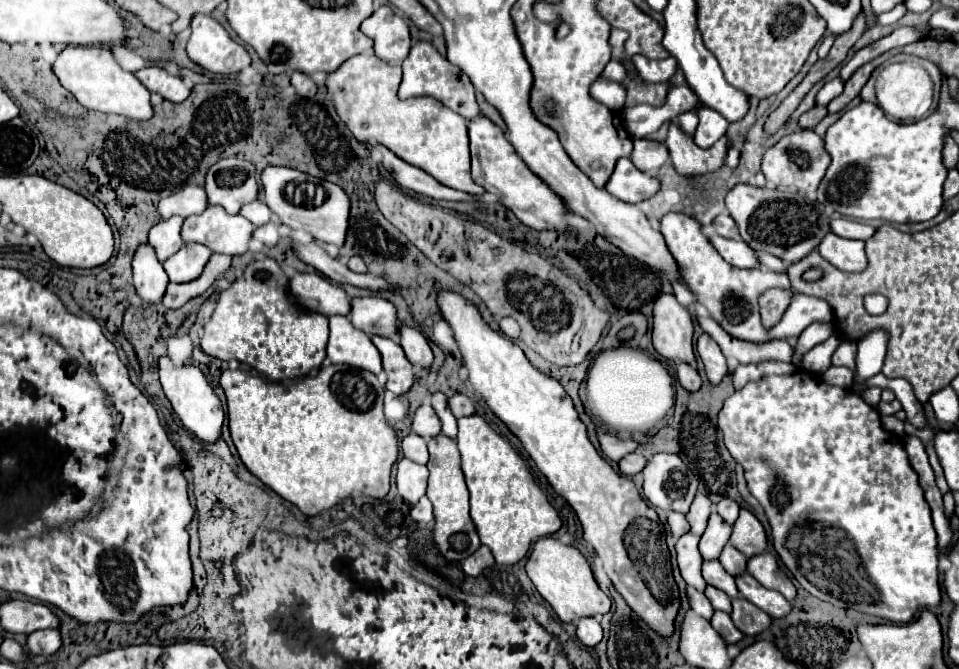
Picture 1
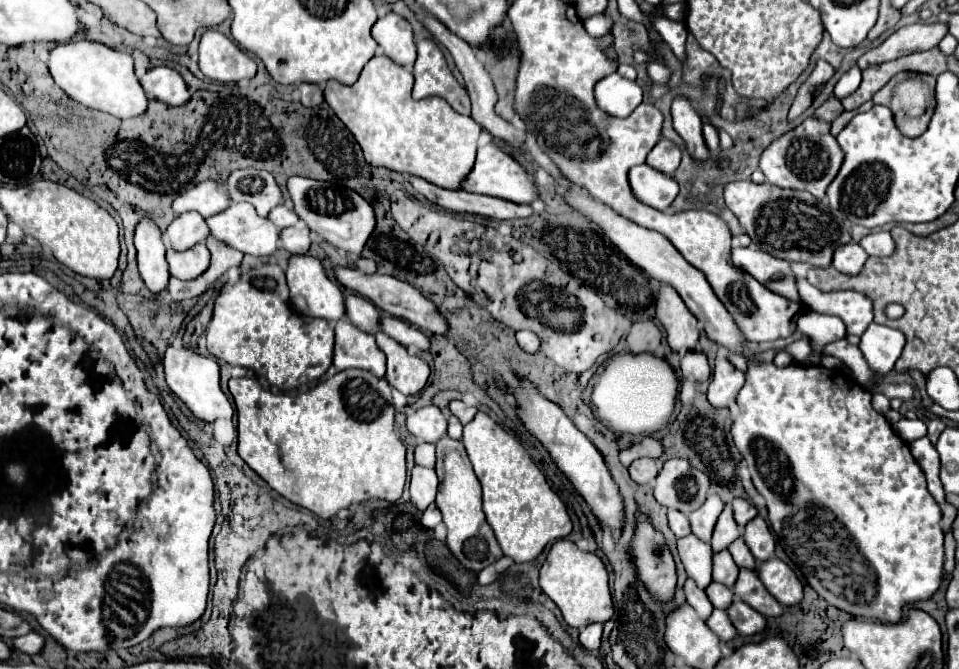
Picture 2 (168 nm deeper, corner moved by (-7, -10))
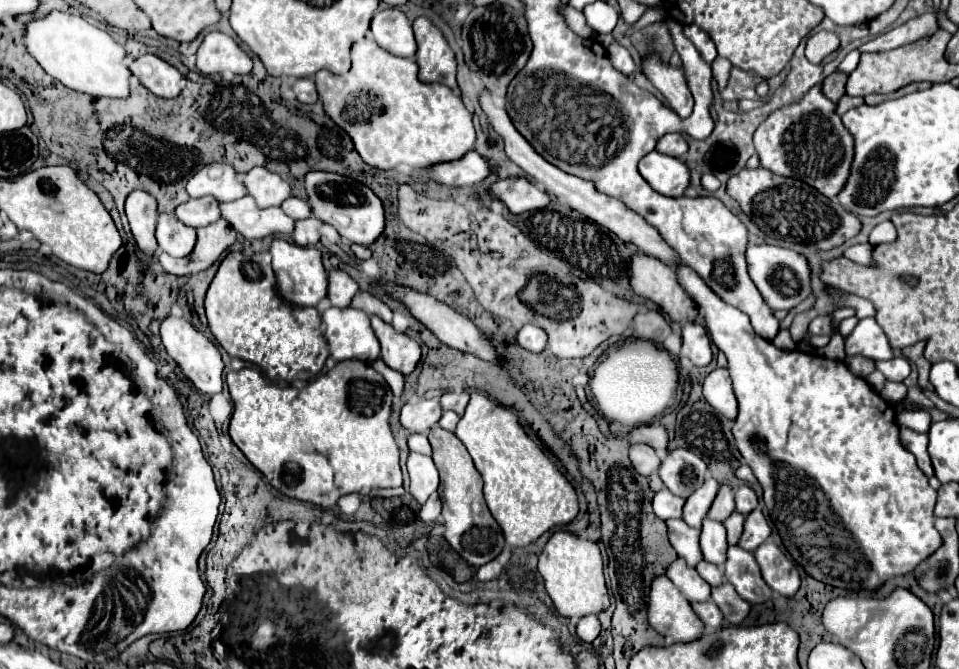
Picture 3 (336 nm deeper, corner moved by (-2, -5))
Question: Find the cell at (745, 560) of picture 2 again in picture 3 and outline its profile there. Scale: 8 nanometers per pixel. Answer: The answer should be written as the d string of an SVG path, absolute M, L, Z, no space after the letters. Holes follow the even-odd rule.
M732 513L724 527L726 527L726 533L728 533L728 545L736 545L740 541L740 535L742 535L742 525L744 525L744 517L740 513Z

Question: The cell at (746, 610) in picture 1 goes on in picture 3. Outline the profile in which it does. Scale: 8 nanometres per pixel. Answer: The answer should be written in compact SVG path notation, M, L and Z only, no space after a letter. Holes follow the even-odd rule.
M730 583L714 587L712 601L724 615L723 626L740 625L750 613L750 603L746 603Z

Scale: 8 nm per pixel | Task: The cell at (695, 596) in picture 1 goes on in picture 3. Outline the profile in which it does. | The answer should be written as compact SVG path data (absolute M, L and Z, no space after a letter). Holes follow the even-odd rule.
M680 557L674 561L674 565L668 567L666 577L680 589L680 593L690 601L708 601L710 599L710 585L696 573L696 569L688 567L686 561L682 561Z

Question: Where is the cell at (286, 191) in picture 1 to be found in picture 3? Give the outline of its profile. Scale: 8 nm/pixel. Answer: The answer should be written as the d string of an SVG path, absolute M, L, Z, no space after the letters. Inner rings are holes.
M310 171L304 175L304 189L308 195L308 205L312 215L328 225L332 225L340 237L348 239L350 243L358 243L368 247L384 229L384 209L380 199L372 193L370 187L364 183L326 171Z

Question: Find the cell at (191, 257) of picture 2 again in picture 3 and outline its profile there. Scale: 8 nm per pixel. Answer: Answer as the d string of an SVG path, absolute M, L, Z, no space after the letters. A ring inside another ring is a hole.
M172 213L158 215L156 239L164 253L172 257L188 257L196 245L196 231L180 223Z

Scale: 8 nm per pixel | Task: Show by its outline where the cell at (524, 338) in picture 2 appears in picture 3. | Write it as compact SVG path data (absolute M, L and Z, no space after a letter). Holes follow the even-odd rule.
M524 325L518 331L518 343L532 353L540 353L546 347L546 333L536 325Z

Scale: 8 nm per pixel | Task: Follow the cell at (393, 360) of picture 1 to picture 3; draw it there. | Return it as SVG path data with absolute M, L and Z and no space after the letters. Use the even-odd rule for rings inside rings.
M372 317L372 329L382 347L382 359L390 369L398 369L402 375L410 375L420 361L420 345L408 335L396 333L392 325L378 317Z

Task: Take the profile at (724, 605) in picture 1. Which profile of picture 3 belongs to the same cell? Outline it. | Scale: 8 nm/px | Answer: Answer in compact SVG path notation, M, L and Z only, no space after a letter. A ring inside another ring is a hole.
M700 561L698 567L696 567L696 571L698 571L698 575L700 575L710 587L718 587L718 585L724 583L724 573L722 573L722 569L718 569L716 565L712 565L712 563L708 563L708 561Z

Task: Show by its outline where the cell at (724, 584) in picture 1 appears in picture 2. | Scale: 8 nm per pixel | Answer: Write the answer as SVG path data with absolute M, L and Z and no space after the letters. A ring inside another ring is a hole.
M721 550L713 554L713 580L721 582L725 586L733 586L735 578L739 574L739 566L733 562L729 550Z

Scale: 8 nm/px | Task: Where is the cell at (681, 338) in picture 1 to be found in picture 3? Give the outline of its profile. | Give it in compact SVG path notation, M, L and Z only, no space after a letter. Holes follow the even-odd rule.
M642 253L632 257L630 285L634 293L654 301L676 323L696 321L698 309L682 291L674 275L674 269L654 257L646 257Z

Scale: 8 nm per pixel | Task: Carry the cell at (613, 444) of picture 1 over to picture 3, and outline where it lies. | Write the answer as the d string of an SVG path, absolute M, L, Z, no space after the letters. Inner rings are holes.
M654 423L654 425L642 425L642 427L632 429L628 435L628 441L632 445L634 443L646 443L646 445L654 447L656 451L664 451L668 445L668 435L666 435L666 429L662 425Z

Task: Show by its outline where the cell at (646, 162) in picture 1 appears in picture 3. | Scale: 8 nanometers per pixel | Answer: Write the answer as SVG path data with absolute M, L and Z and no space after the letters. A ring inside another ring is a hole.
M668 133L668 135L664 135L664 137L658 139L656 151L680 159L688 151L688 145L686 145L686 141L684 141L684 137L680 133Z

